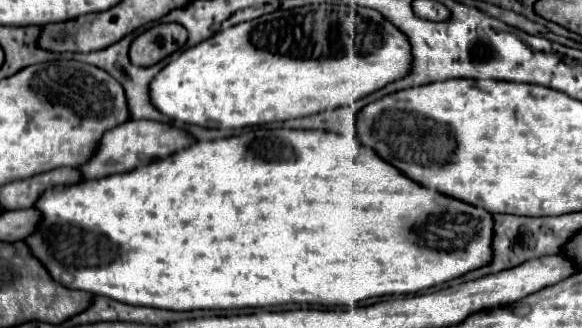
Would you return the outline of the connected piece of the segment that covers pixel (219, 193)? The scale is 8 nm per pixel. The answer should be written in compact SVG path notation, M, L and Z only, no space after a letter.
M254 127L248 133L242 133L238 137L228 137L228 139L216 139L216 141L198 141L188 149L182 149L166 159L154 161L146 167L138 167L134 171L128 173L120 173L120 175L110 175L104 179L92 179L92 181L82 181L76 185L68 185L68 187L54 187L48 189L40 201L36 203L36 207L42 211L44 219L38 225L36 233L30 235L26 239L26 243L30 245L32 253L44 263L44 267L50 271L50 275L70 287L70 289L82 289L94 295L106 295L110 299L128 303L128 305L146 305L146 307L158 307L158 309L170 309L170 311L194 311L194 309L242 309L242 307L272 307L272 305L288 305L288 303L308 303L308 305L356 305L356 301L364 301L370 297L386 297L386 295L410 295L410 293L418 293L422 289L430 289L438 283L446 283L452 281L456 277L462 277L464 273L470 273L472 269L480 269L480 265L488 265L488 261L492 261L492 215L482 209L482 207L474 207L468 205L464 201L446 197L442 193L430 191L422 185L418 185L416 181L408 179L404 173L400 173L400 169L396 169L394 165L390 165L388 161L384 161L382 157L376 155L376 151L372 147L362 145L358 139L354 137L344 137L338 133L328 133L328 131L294 131L294 129L264 129L264 127Z

